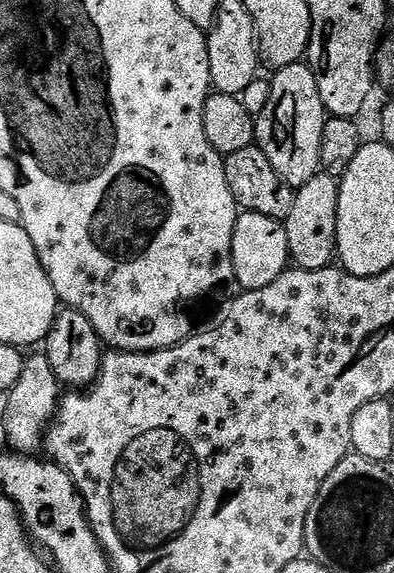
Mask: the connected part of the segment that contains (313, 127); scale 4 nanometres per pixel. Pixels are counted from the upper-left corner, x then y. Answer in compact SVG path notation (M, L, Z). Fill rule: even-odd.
M308 62L287 65L280 68L274 75L277 76L272 76L269 85L271 97L267 97L267 109L263 109L263 113L255 119L257 129L255 143L267 155L271 169L287 186L296 189L307 185L307 181L311 181L311 177L315 177L321 171L319 145L323 145L323 125L327 112L323 105L323 97L319 97L319 85L315 85L315 73L311 73Z

